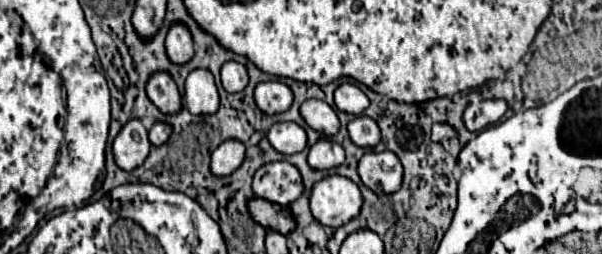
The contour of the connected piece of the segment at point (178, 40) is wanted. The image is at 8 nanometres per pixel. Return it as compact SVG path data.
M174 22L166 36L166 52L168 58L176 64L184 64L192 58L192 36L188 34L188 26L182 22Z

